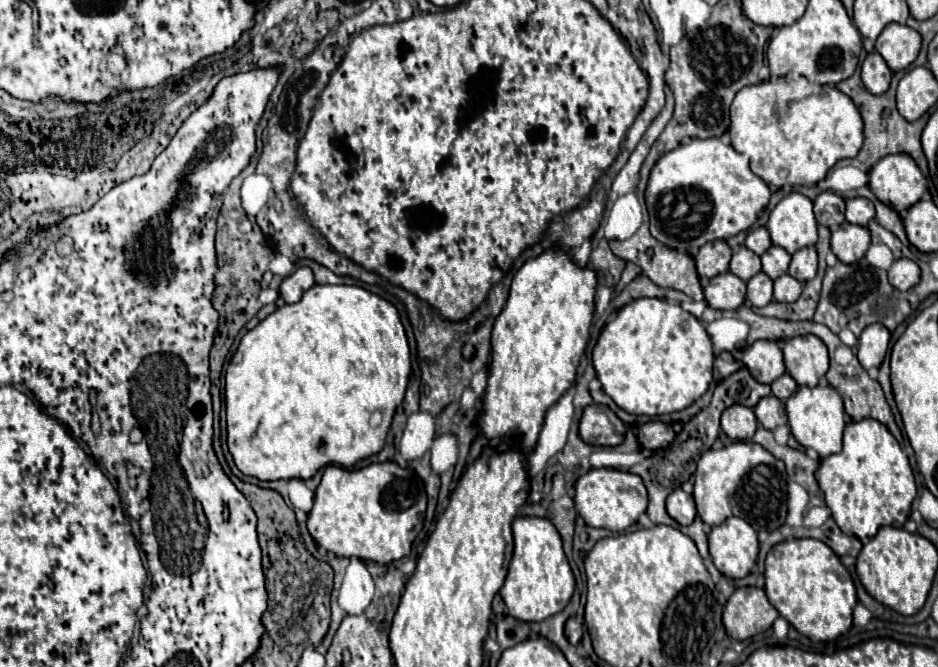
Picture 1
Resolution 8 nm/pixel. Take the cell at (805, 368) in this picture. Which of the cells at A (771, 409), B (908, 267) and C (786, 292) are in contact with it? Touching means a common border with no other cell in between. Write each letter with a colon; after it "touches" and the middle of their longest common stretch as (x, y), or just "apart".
A: apart
B: apart
C: apart

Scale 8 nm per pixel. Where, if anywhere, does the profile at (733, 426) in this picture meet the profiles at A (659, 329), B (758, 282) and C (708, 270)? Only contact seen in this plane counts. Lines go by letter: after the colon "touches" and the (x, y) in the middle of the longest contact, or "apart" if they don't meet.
A: apart
B: apart
C: apart

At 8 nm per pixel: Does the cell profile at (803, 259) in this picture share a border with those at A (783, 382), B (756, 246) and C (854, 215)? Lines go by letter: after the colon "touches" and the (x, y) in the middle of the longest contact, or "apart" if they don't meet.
A: apart
B: apart
C: apart

